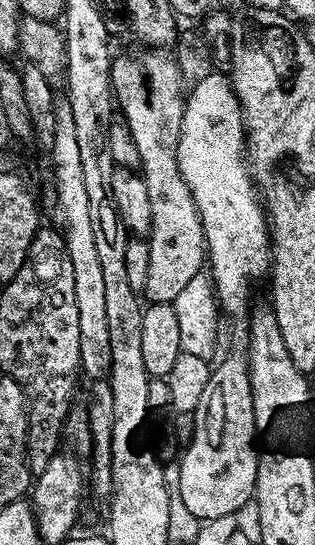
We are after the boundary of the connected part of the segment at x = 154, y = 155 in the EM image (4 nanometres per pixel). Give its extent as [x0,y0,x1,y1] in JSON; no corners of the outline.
[110,50,208,303]

